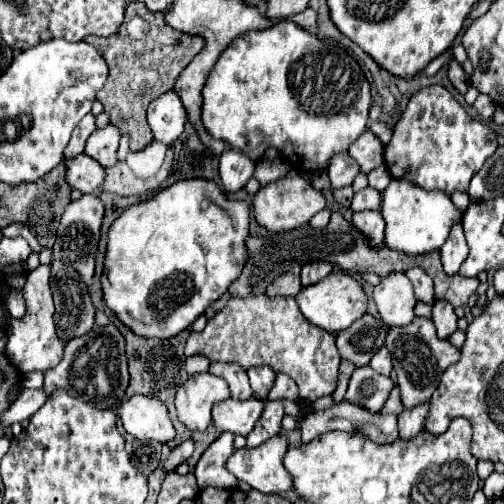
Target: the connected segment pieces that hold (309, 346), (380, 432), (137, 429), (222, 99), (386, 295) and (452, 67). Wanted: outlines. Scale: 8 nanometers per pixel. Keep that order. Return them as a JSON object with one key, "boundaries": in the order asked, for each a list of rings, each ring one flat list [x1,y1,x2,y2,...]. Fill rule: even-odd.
{"boundaries":[[[258,295,256,299,228,299,228,303,208,319,204,331,190,333,184,355,204,355,210,361,238,363,244,369,268,365,276,373,290,375,300,389,300,399,308,403,332,395,340,365,334,335,308,323,294,297,268,299,266,295]],[[340,401,340,403,332,403,328,409,324,411,312,411,310,415,304,417,304,421,300,423,300,433,302,433,302,441,308,443,314,437,328,433,328,431,346,431,346,433,360,433,364,437,368,437,370,441,384,445,384,443,392,443,398,439,398,427,396,427,396,415,382,415,382,413,372,413,356,403,350,401]],[[132,395,114,409,114,415,122,421,126,433,136,439,158,439,166,443,176,435,166,405,156,397]],[[284,19,280,21,278,25,270,27,270,29,264,29,264,31,248,31,240,37,236,37,224,51,222,55,218,57,216,65,212,67,204,87,202,87,202,123,206,127,206,131,214,137,214,139,222,139,226,143,230,143,234,149,242,151,244,155,248,155,248,159,252,161,258,161,262,159,264,151,268,147,276,147,278,151,284,153,284,157,292,157,294,159,294,165,298,165,302,171,310,173,310,171,320,171,320,169,326,169,330,159,338,153,348,153,348,147,354,139,360,137,360,133,364,133,368,129,368,111,370,111,370,85,360,69,360,65,346,53,346,51,340,51,334,43,330,41,322,41,318,39,316,35,304,31,302,27,298,27,294,21,290,19]],[[392,273,390,277,382,277,380,285,374,287,374,301,382,321,388,327,408,325,416,317,416,295,410,279,404,273]],[[452,59,450,65,448,65,448,79,450,79,450,83,452,83,460,93,466,93,466,89,468,89,468,75,464,73,462,65,460,65,456,59]]]}

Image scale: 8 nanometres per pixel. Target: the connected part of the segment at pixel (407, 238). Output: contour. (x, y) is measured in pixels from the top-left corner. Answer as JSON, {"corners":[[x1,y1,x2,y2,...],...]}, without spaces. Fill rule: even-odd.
{"corners":[[392,179,390,185,382,191,380,213,386,221,384,231,386,247,408,255,422,255,440,249,448,239,450,229,462,217,460,209,452,203,452,199,444,191,426,191,414,183,400,179]]}

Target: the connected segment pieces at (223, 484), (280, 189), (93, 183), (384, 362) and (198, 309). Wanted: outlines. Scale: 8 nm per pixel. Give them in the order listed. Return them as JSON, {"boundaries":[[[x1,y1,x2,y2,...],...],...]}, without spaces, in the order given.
{"boundaries":[[[222,433,200,457,196,465,196,481,200,489,216,487,216,489,234,489,238,479,224,467,224,459,234,451,234,435]],[[288,173,286,177,260,187,260,191,252,199,252,207,254,207,252,213,262,227,280,233,280,231,292,231,296,227,306,225,312,219,312,215,316,215,326,207,326,199,302,175]],[[80,153,64,161,66,165,66,183,72,189,82,193,100,193,100,185,104,179,104,167,100,167,92,157]],[[380,347,376,351,376,355,372,357,370,361,370,367,376,371,376,373,382,373,382,375,390,375,392,371,392,361,390,361,390,353,386,347]],[[184,179,162,189,148,201,128,207,108,231,108,247,102,273,102,301,112,313,140,337,170,339,190,329,204,309,220,299,246,263,244,239,248,237,248,205,230,201,208,179]]]}

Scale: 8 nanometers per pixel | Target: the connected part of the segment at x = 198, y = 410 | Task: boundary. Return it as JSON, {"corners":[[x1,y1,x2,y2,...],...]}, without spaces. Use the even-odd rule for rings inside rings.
{"corners":[[210,373,192,375,176,391,174,405,178,411,178,421,190,431,206,431,206,427,212,423,212,405,228,397,230,391,224,379]]}

